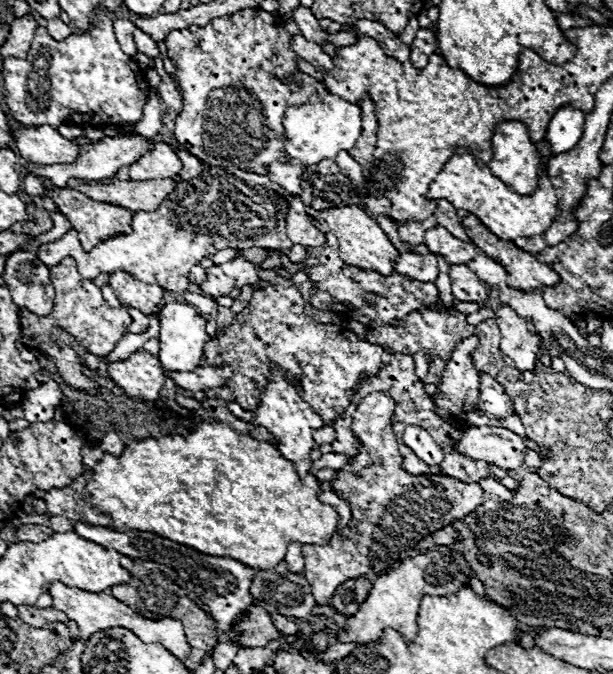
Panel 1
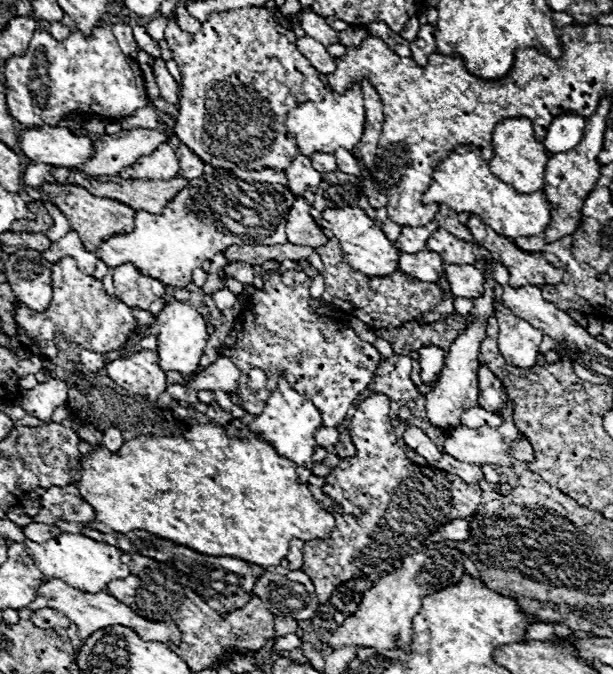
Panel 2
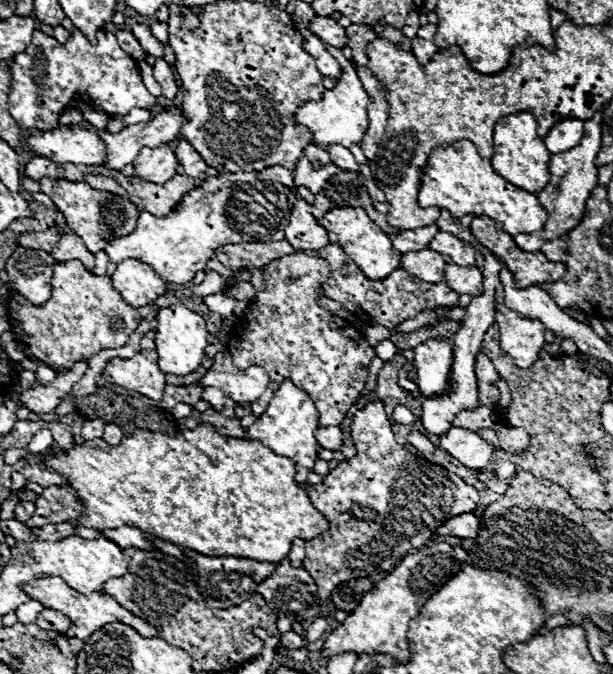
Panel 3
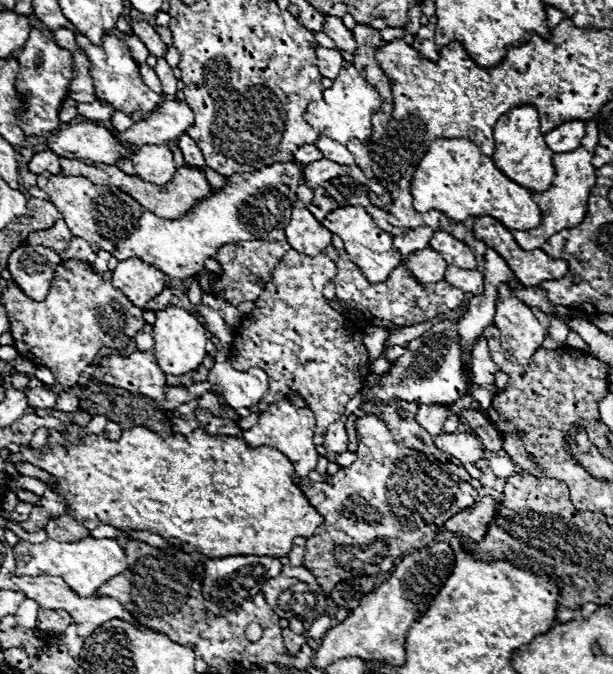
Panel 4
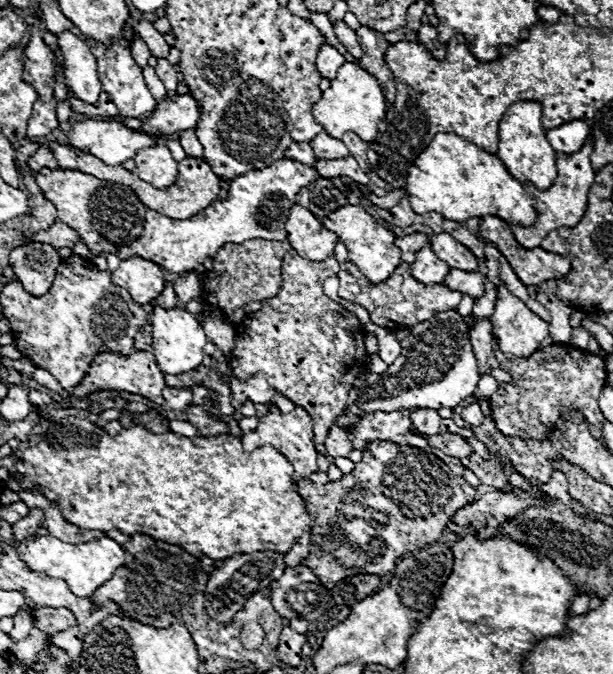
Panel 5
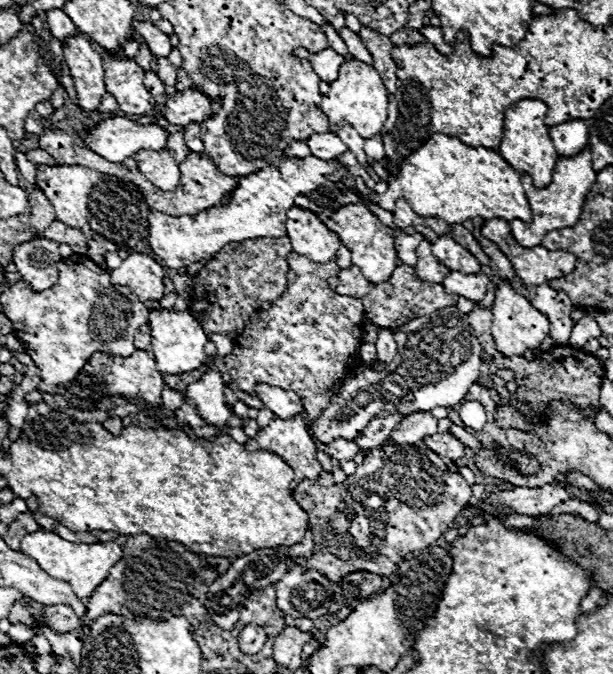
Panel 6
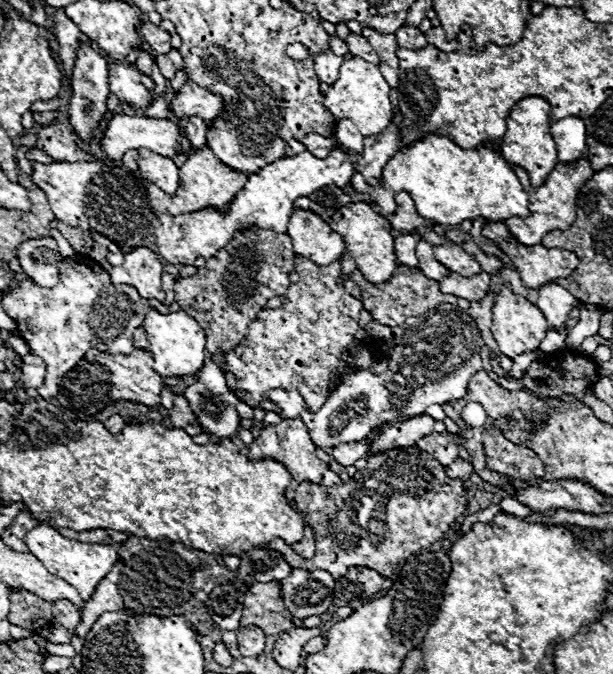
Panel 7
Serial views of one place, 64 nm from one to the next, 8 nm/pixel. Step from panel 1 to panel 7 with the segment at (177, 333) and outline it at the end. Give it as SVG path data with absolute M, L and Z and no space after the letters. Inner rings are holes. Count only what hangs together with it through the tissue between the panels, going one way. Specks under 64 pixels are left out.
M150 310L144 320L144 330L150 342L150 352L154 356L154 368L160 372L160 376L192 376L196 374L204 364L204 346L206 346L206 334L198 326L198 322L188 316L186 312L178 310L172 314L160 314L156 310Z

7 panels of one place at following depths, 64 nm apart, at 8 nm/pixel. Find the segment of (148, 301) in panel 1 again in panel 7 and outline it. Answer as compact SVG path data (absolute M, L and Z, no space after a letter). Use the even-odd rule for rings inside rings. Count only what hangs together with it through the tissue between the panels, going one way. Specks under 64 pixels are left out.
M138 246L124 256L120 266L110 270L110 278L112 284L130 284L140 292L140 296L164 302L164 292L160 286L162 266L164 264L158 260L156 252L146 246Z

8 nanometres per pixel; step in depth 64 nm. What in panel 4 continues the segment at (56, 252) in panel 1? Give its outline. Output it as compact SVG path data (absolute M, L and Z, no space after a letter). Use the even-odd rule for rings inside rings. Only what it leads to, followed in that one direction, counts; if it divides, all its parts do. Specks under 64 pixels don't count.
M276 162L268 168L262 168L262 172L242 172L236 176L236 180L228 180L228 196L210 196L184 218L168 220L154 216L152 212L144 212L140 218L140 228L126 240L118 242L112 256L118 260L138 256L148 264L156 264L156 268L164 274L186 280L198 274L204 266L204 260L214 258L220 246L256 240L256 232L248 232L248 228L244 228L244 220L240 220L240 212L248 208L248 200L252 200L252 196L260 196L264 188L288 188L288 192L296 192L300 184L304 184L304 168L294 162ZM74 238L74 240L70 242L70 246L68 246L66 250L62 250L62 252L60 252L60 256L62 256L62 260L78 258L78 260L82 260L82 262L92 264L92 260L90 260L90 248L88 248L88 242L84 242L82 238Z

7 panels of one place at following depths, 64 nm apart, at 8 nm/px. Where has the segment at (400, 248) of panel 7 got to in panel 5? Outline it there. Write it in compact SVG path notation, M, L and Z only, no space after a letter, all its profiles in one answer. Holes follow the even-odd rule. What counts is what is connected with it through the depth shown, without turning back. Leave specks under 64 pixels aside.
M414 232L414 234L408 234L408 236L396 238L396 246L402 252L402 262L412 264L416 250L422 248L426 242L428 242L428 236L426 234L420 234L420 232Z

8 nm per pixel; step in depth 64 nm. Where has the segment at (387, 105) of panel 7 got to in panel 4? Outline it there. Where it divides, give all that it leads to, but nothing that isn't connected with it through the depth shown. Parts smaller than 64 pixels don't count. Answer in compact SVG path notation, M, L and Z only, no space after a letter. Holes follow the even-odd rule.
M344 62L332 88L324 90L324 98L308 104L306 120L314 128L318 128L320 134L324 134L340 144L346 144L348 138L358 138L358 140L366 142L372 136L372 114L378 110L380 110L378 92L364 80L364 76L358 74L354 64Z

